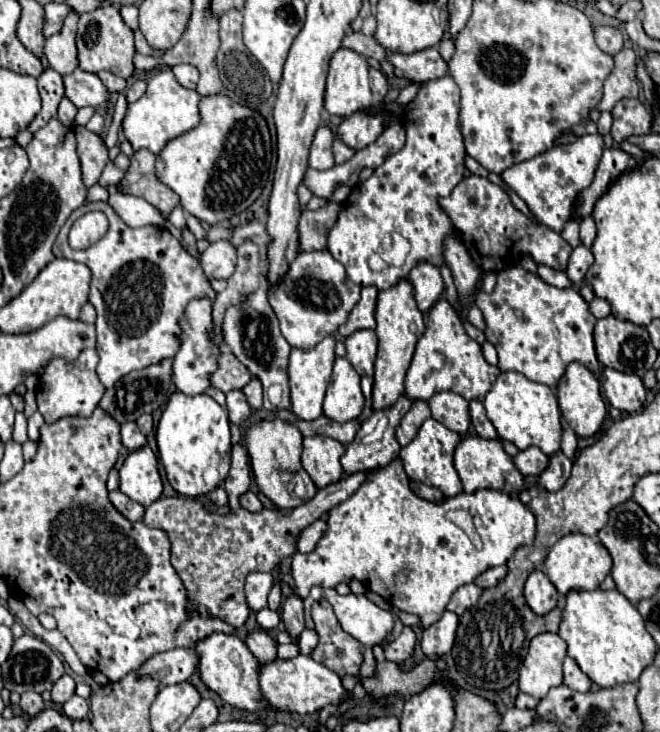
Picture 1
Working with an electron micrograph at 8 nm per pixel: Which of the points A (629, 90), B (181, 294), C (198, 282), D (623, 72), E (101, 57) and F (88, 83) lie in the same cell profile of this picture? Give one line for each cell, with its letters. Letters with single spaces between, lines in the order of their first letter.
A D
B C
E
F

